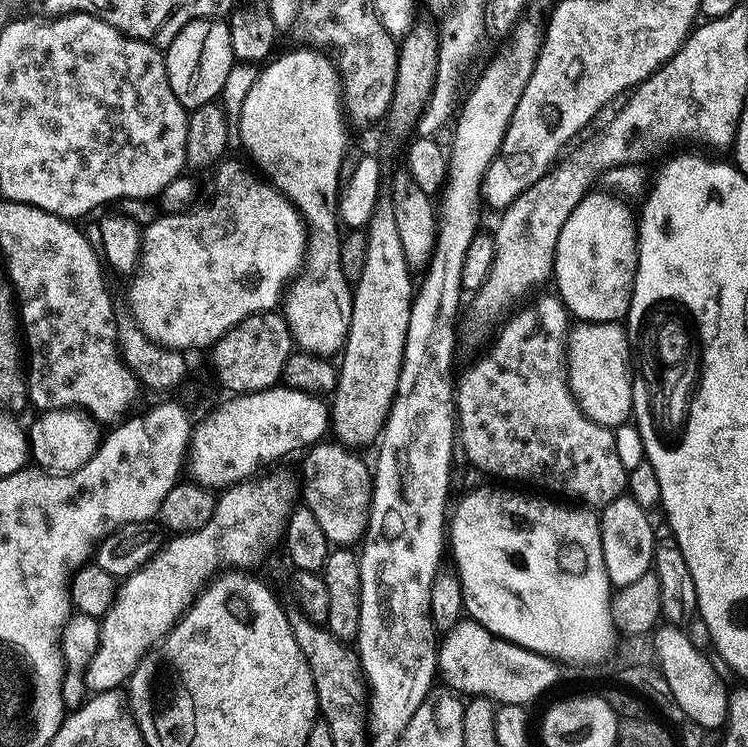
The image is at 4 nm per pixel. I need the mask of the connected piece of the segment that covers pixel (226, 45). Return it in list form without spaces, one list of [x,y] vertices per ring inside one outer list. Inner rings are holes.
[[[205,18],[190,21],[166,46],[164,52],[166,74],[174,98],[189,110],[215,101],[221,95],[227,75],[234,65],[230,30],[220,18]]]

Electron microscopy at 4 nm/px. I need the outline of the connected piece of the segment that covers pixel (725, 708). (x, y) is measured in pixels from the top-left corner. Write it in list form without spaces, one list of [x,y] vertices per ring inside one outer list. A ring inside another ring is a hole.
[[[664,624],[661,626],[653,631],[650,638],[653,657],[663,677],[666,678],[666,682],[669,683],[670,690],[673,691],[678,706],[681,706],[684,716],[691,723],[699,725],[704,730],[716,727],[719,729],[727,721],[727,715],[730,711],[730,696],[727,687],[721,686],[713,666],[696,648],[689,636],[682,632],[683,629],[680,629],[677,625]]]

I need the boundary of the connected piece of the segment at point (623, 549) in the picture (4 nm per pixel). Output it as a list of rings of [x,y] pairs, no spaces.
[[[632,494],[620,496],[599,513],[602,558],[606,566],[609,585],[617,589],[626,587],[641,578],[652,567],[652,555],[656,549],[654,524],[648,521],[644,508]]]

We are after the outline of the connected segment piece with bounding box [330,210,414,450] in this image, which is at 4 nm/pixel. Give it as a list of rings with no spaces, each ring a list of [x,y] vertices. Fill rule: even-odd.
[[[377,211],[366,231],[366,266],[362,269],[362,278],[354,282],[348,338],[338,360],[336,398],[330,402],[331,435],[353,450],[381,431],[396,399],[414,295],[414,280],[408,273],[410,261],[402,250],[392,211]]]

